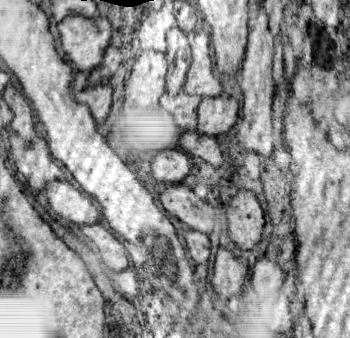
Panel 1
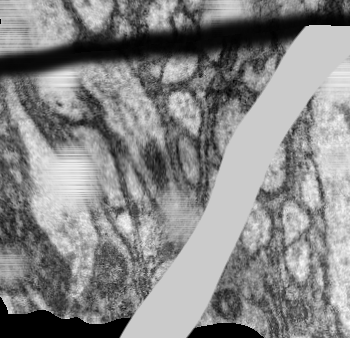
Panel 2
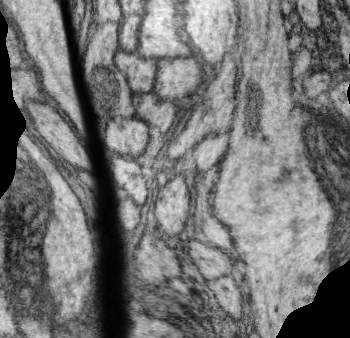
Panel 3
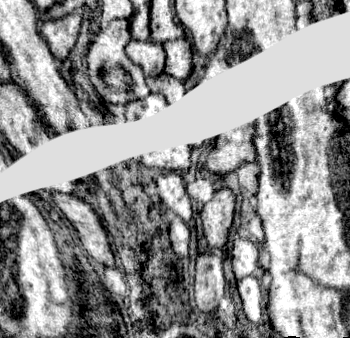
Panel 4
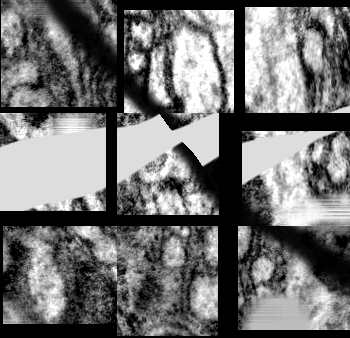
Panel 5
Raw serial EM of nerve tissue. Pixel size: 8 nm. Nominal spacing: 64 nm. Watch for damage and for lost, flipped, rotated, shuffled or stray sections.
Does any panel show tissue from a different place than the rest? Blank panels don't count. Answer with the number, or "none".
none

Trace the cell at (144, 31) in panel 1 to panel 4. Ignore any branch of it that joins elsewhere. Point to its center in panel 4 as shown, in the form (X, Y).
(116, 5)

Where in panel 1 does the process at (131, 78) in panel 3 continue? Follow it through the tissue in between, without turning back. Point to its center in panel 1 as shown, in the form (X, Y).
(184, 110)

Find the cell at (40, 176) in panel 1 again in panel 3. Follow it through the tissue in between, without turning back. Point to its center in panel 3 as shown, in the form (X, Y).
(19, 85)

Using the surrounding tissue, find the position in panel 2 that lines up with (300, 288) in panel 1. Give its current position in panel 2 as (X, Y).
(328, 231)

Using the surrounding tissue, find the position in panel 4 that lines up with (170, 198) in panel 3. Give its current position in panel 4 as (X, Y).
(217, 202)

